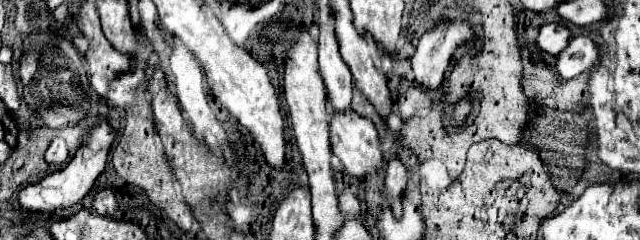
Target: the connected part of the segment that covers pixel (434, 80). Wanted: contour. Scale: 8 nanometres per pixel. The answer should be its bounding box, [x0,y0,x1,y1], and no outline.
[412,18,474,88]

